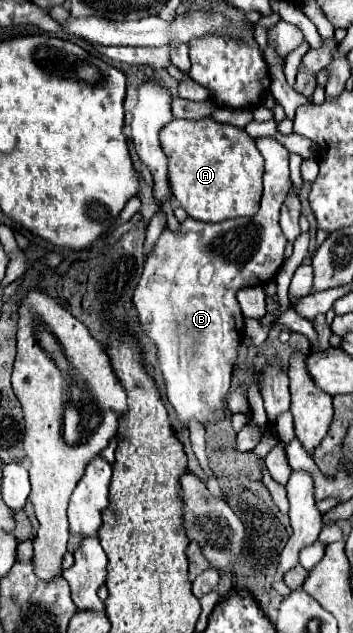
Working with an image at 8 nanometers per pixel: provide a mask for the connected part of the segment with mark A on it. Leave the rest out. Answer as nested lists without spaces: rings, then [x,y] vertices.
[[[172,120],[160,132],[168,154],[172,196],[188,216],[202,222],[222,222],[236,216],[254,216],[262,198],[264,158],[246,130],[232,124],[202,120]]]

